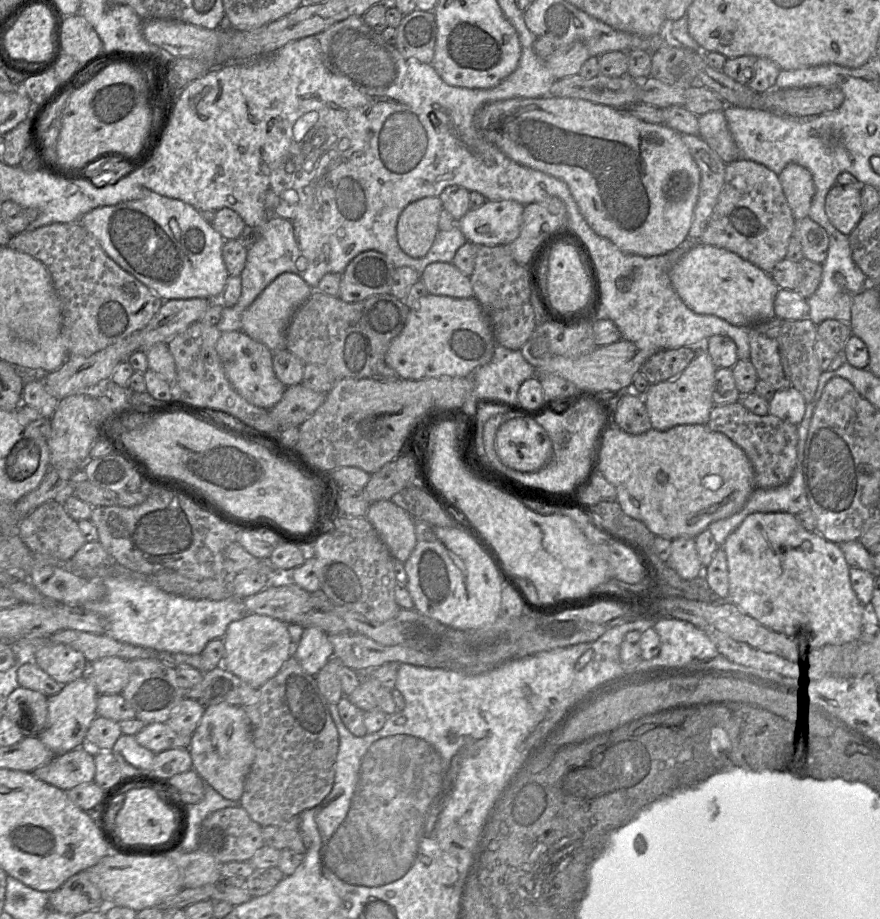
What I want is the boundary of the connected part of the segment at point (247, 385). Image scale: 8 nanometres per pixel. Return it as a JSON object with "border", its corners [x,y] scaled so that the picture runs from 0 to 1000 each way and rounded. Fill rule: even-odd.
{"border":[[[275,360],[255,361],[245,373],[258,412],[265,422],[283,439],[306,446],[320,433],[325,421],[310,403],[310,383]]]}

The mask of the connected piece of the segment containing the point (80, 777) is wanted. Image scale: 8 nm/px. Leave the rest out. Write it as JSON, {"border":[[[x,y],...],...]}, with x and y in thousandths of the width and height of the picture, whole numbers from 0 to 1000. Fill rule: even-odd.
{"border":[[[99,811],[64,822],[36,841],[43,848],[72,861],[107,850],[108,817]]]}

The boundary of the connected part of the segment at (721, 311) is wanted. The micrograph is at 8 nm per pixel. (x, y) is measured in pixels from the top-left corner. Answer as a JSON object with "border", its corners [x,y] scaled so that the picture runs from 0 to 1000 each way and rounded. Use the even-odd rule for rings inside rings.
{"border":[[[790,264],[765,289],[761,304],[775,328],[792,342],[811,343],[841,356],[881,346],[880,326],[886,313],[877,300],[823,270]]]}

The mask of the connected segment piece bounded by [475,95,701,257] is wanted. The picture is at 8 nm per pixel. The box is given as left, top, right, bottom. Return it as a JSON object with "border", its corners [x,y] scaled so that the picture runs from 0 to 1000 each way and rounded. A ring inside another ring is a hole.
{"border":[[[622,103],[613,107],[584,107],[555,112],[541,123],[540,137],[551,152],[564,159],[584,176],[640,197],[645,202],[660,234],[669,247],[680,256],[694,262],[707,274],[731,280],[755,277],[769,270],[782,258],[789,227],[794,214],[795,185],[783,161],[776,155],[775,146],[756,135],[733,133],[716,124],[711,119],[702,119],[663,108]]]}

